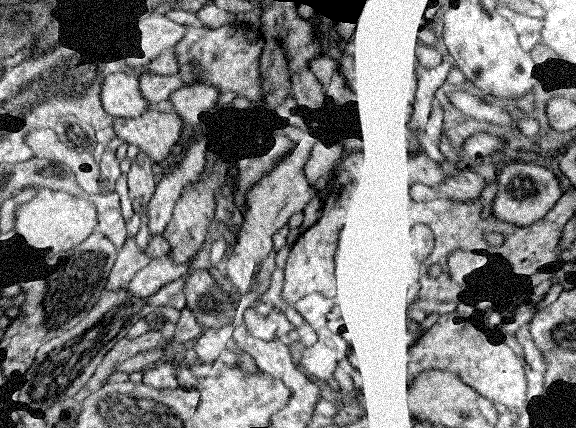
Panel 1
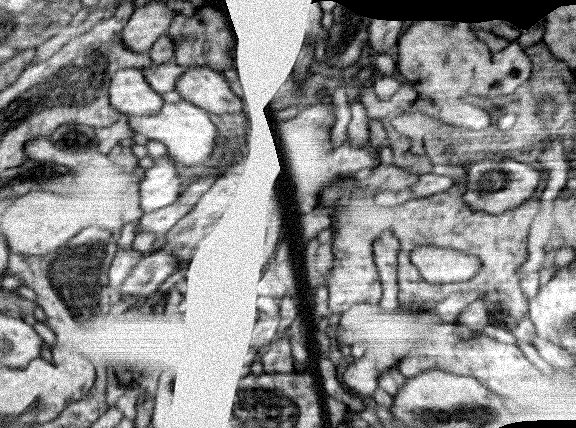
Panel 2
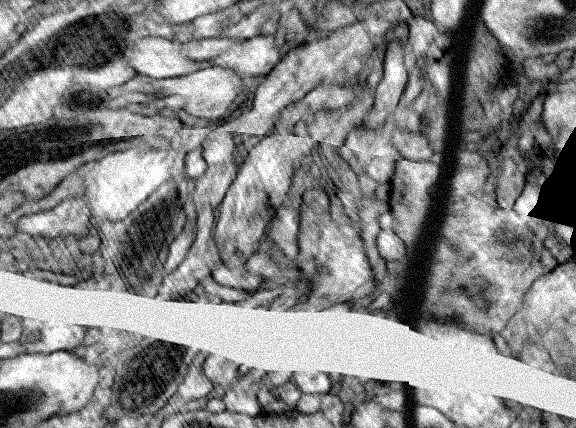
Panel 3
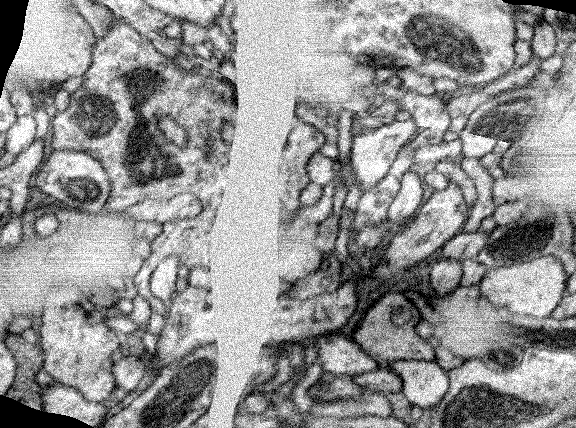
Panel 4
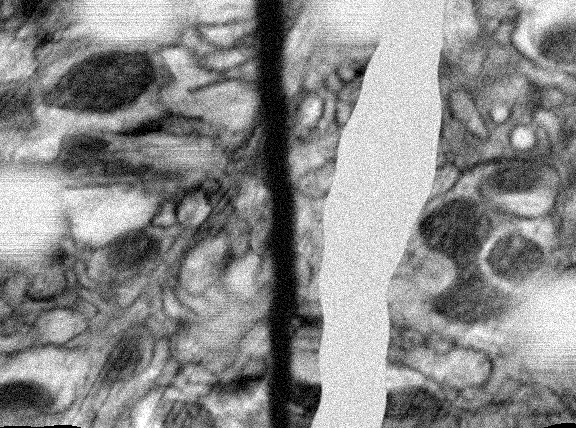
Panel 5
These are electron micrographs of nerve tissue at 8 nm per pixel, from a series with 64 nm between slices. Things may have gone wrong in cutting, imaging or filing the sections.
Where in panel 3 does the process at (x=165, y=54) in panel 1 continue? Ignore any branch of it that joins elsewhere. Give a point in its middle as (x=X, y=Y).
(x=214, y=24)

